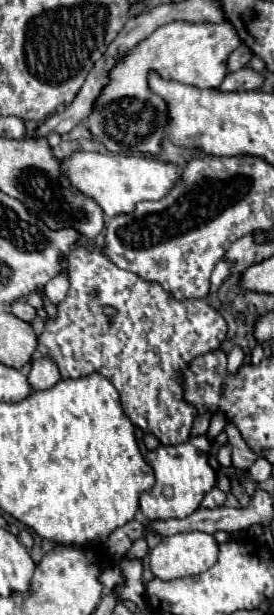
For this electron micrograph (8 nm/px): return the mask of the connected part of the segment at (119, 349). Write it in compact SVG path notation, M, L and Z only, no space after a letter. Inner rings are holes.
M77 247L77 249L73 249L69 253L69 283L71 283L71 287L69 287L67 297L57 305L57 315L55 317L47 317L45 329L43 329L43 333L38 337L37 350L41 351L43 355L51 357L57 363L61 375L73 375L73 379L77 379L77 375L89 375L89 371L105 371L105 375L109 375L109 381L117 387L117 391L121 395L123 411L131 419L133 425L141 427L145 433L155 435L161 441L161 445L185 443L185 439L191 437L191 425L193 425L193 419L197 417L197 411L193 411L193 407L189 407L189 403L185 403L185 399L181 395L181 377L179 377L181 373L179 371L185 369L189 365L189 361L193 361L197 355L219 349L221 343L227 337L227 323L221 317L221 313L217 313L205 299L183 299L183 301L179 301L169 291L165 291L157 281L145 281L145 279L141 279L139 275L135 275L131 271L121 271L121 269L113 267L113 263L109 263L109 259L105 259L105 255L101 255L99 251L101 251L101 247L93 247L93 249ZM107 305L117 311L113 317L109 317L109 315L103 313L103 309Z

